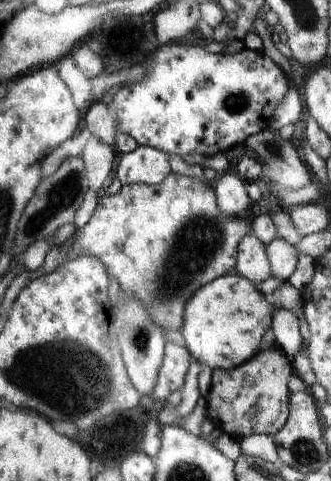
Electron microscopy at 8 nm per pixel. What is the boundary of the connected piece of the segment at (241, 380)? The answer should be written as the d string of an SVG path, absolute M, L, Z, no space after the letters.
M277 347L266 351L259 350L253 358L232 369L212 370L211 390L207 396L206 423L215 424L215 428L223 434L236 438L238 441L250 434L269 436L277 434L277 431L285 426L289 414L290 392L287 381L293 374L295 374L295 369L292 360Z

